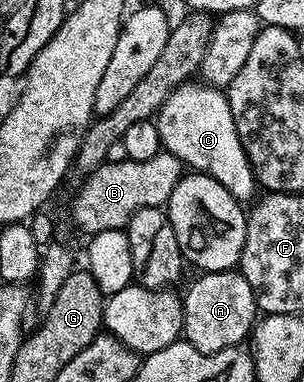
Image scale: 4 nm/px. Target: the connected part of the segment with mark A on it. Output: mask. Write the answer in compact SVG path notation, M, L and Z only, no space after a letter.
M238 271L204 272L181 297L183 303L182 336L197 351L216 353L242 346L256 324L257 306L249 283Z

